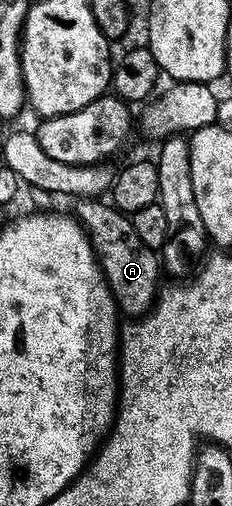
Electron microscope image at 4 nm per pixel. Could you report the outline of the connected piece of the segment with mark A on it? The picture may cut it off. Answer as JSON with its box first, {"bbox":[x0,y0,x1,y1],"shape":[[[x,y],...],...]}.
{"bbox":[74,199,162,319],"shape":[[[80,199],[75,202],[76,210],[74,216],[79,221],[80,226],[87,233],[92,250],[96,252],[96,259],[100,262],[100,270],[104,272],[104,281],[110,287],[112,298],[116,300],[117,310],[121,314],[124,313],[128,319],[139,319],[145,317],[156,304],[156,299],[160,295],[162,288],[162,262],[158,256],[157,250],[146,247],[146,243],[142,243],[138,231],[134,231],[131,216],[125,215],[119,209],[111,204],[105,203],[100,199]]]}

